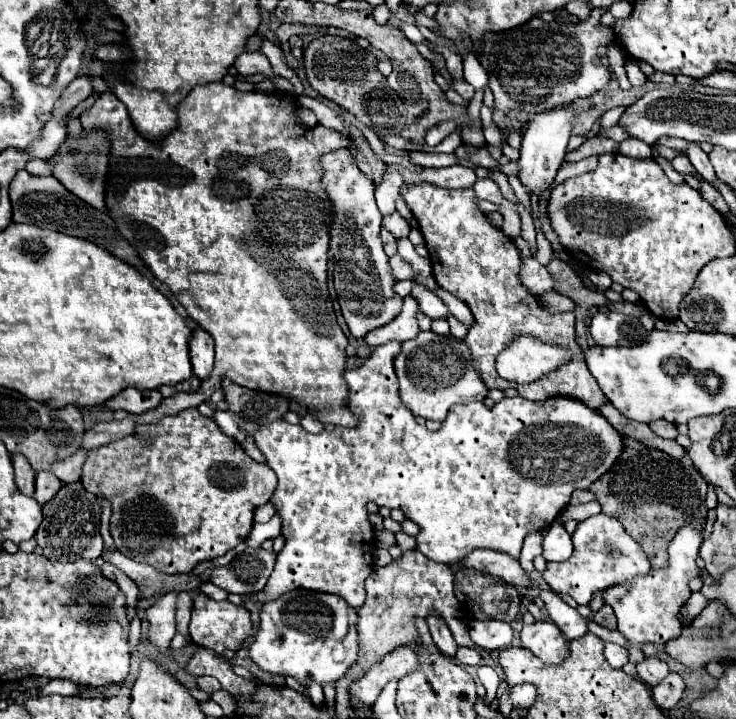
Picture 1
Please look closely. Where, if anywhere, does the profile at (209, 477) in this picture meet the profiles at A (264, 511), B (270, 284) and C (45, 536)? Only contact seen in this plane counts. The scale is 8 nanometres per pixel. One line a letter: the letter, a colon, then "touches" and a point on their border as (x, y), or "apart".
A: touches (255, 509)
B: touches (142, 424)
C: touches (86, 489)

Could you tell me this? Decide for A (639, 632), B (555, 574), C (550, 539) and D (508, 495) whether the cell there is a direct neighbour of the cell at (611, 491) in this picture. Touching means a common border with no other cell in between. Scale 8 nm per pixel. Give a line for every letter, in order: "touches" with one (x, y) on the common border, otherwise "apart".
A: touches (669, 544)
B: touches (629, 535)
C: apart
D: touches (612, 465)

